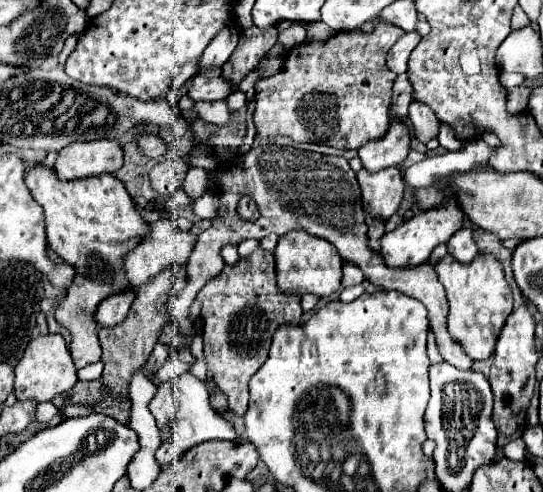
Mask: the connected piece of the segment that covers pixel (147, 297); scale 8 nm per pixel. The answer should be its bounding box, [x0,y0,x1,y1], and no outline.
[61,267,187,423]

